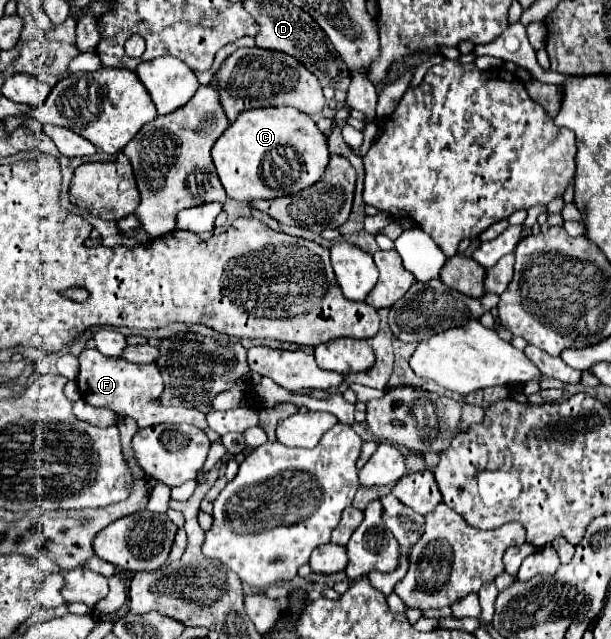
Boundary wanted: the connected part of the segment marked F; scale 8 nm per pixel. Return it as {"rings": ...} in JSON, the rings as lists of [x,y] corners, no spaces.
{"rings":[[[84,348],[79,360],[79,375],[77,378],[80,394],[86,402],[92,406],[106,406],[114,410],[118,416],[128,416],[138,422],[140,428],[152,426],[152,424],[178,424],[186,422],[200,430],[208,430],[206,414],[196,408],[182,408],[182,406],[162,406],[156,404],[156,398],[164,390],[164,382],[160,376],[160,370],[156,370],[154,364],[134,364],[126,362],[122,358],[108,358],[100,354],[96,348]]]}

